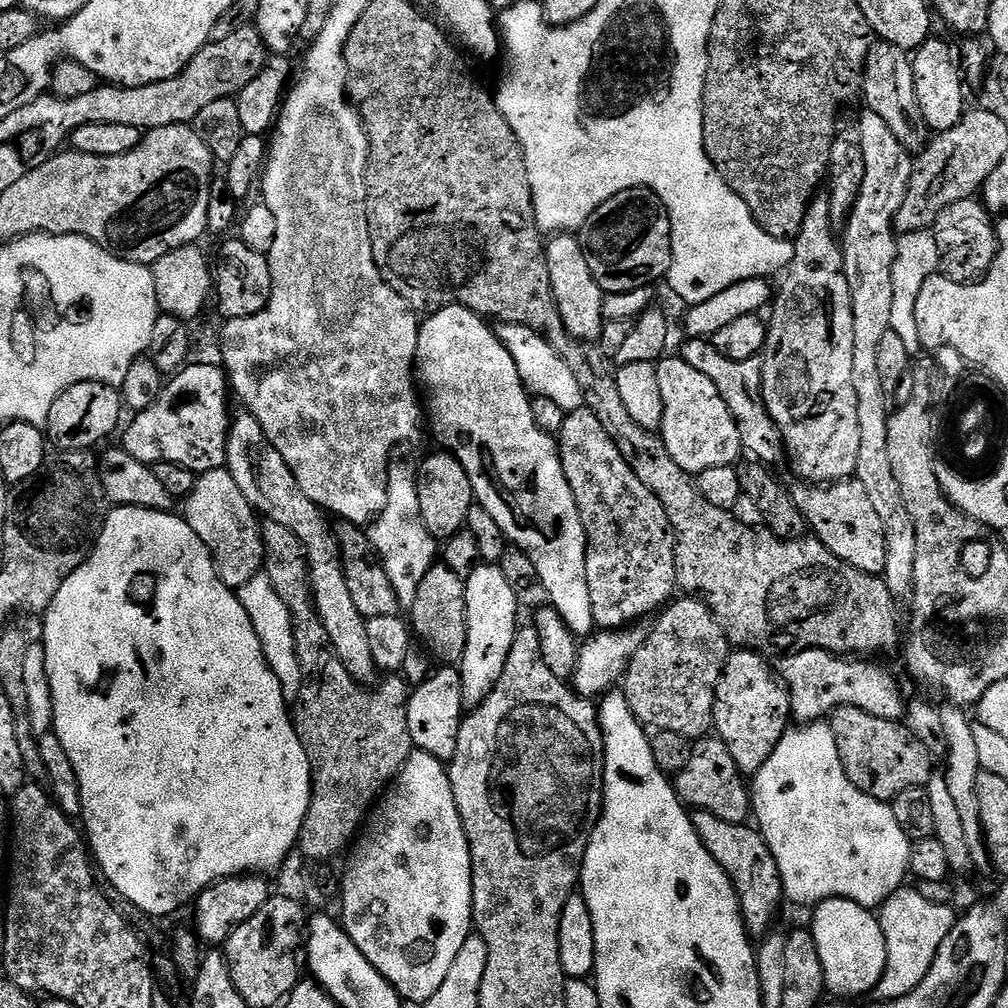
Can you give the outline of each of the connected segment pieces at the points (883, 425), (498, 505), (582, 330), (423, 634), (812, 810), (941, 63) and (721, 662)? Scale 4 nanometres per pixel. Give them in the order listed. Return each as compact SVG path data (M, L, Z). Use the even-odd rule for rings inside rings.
M870 111L863 113L864 117L858 120L858 127L862 134L862 149L865 155L865 177L861 184L857 202L847 218L842 229L842 247L844 249L844 273L846 282L850 282L850 298L854 310L854 394L858 394L858 431L862 442L858 446L858 466L855 479L866 486L866 495L869 496L878 518L882 518L882 530L886 534L886 566L882 578L890 590L890 594L897 598L907 597L914 582L914 562L918 554L918 534L914 530L914 521L910 518L910 510L906 510L906 502L902 502L902 490L898 478L890 470L890 442L888 441L888 418L890 415L890 397L882 394L882 378L878 378L878 345L888 331L890 331L890 309L894 303L894 258L896 257L896 241L898 233L895 229L896 215L906 198L906 190L910 186L913 157L894 138L890 126L878 118L878 114Z
M461 304L440 308L420 324L414 376L422 393L426 420L432 423L432 432L441 449L447 450L462 462L466 474L470 474L470 486L475 503L489 512L498 522L504 535L515 547L521 548L532 559L546 586L548 604L566 622L572 635L588 638L593 635L596 623L590 606L590 586L586 582L586 558L588 539L570 490L566 474L562 470L557 441L538 426L532 410L530 393L525 388L514 366L510 350L495 331L487 328L485 317L476 315Z
M572 234L553 235L547 241L546 255L550 266L550 286L566 330L576 340L599 341L605 324L602 302L606 293L598 286L594 274L590 274L590 262L586 262L579 239Z
M442 562L433 564L431 570L422 578L418 586L418 594L410 602L412 616L410 627L415 639L426 649L429 657L436 656L444 666L459 665L466 654L466 634L468 633L468 619L466 618L466 590L465 577L454 574Z
M817 722L789 727L778 742L778 746L774 746L774 754L770 754L770 758L766 758L766 762L758 770L758 774L751 781L750 788L754 820L757 820L755 823L758 825L758 831L764 835L764 840L770 846L770 854L774 854L774 862L778 862L778 870L789 901L815 906L824 900L842 898L850 902L858 902L858 906L863 908L876 910L883 906L897 890L905 887L907 880L904 879L909 879L910 876L908 863L913 841L909 840L908 835L902 830L902 826L898 826L898 821L894 819L892 813L891 803L870 798L862 790L858 790L858 786L854 786L850 782L850 778L842 766L842 758L838 758L838 742L834 742L834 730L831 723Z
M930 38L922 47L916 49L912 56L912 69L914 70L916 101L922 110L922 118L928 123L933 133L939 134L958 126L958 122L964 117L966 81L961 49L957 45L955 48L944 40L936 39Z
M676 598L659 613L656 625L645 635L644 645L634 654L622 677L622 691L630 710L641 724L652 730L674 730L690 741L707 737L713 731L712 711L716 687L730 655L730 645L716 615L699 598Z

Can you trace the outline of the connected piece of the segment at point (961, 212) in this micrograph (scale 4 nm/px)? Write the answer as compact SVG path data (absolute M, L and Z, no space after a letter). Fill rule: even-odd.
M979 199L959 200L954 202L954 206L946 206L946 210L942 210L938 214L934 225L934 235L938 242L938 254L940 255L939 271L949 280L953 280L955 284L979 281L991 268L997 250L996 225L993 213L989 212Z

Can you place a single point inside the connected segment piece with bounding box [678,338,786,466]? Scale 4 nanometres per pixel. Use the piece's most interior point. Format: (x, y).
(740, 383)

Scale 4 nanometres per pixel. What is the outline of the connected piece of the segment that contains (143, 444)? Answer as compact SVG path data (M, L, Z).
M189 363L165 383L154 406L131 417L128 429L127 424L123 429L124 451L143 464L153 465L165 460L186 466L197 474L225 467L230 423L228 396L230 400L228 377L219 363Z

